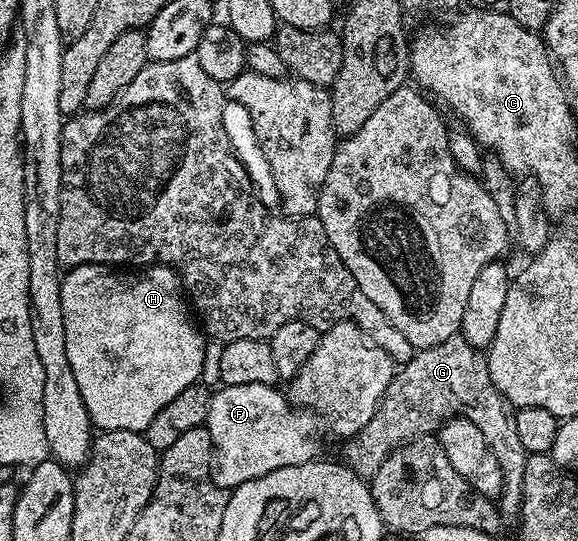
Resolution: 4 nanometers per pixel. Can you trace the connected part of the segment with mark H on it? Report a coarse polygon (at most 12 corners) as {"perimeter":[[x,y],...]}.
{"perimeter":[[165,265],[62,274],[96,430],[143,433],[208,342]]}

